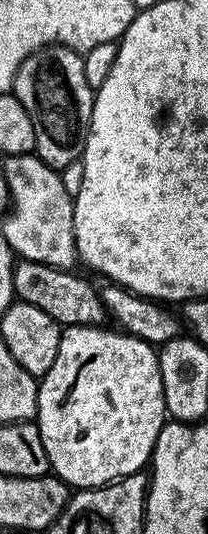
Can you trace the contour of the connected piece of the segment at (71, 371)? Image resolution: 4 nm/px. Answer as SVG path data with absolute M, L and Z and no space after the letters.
M64 327L55 364L51 364L37 388L35 425L41 434L52 473L77 490L108 486L119 478L144 471L153 457L155 440L167 421L158 351L134 334L109 329Z

